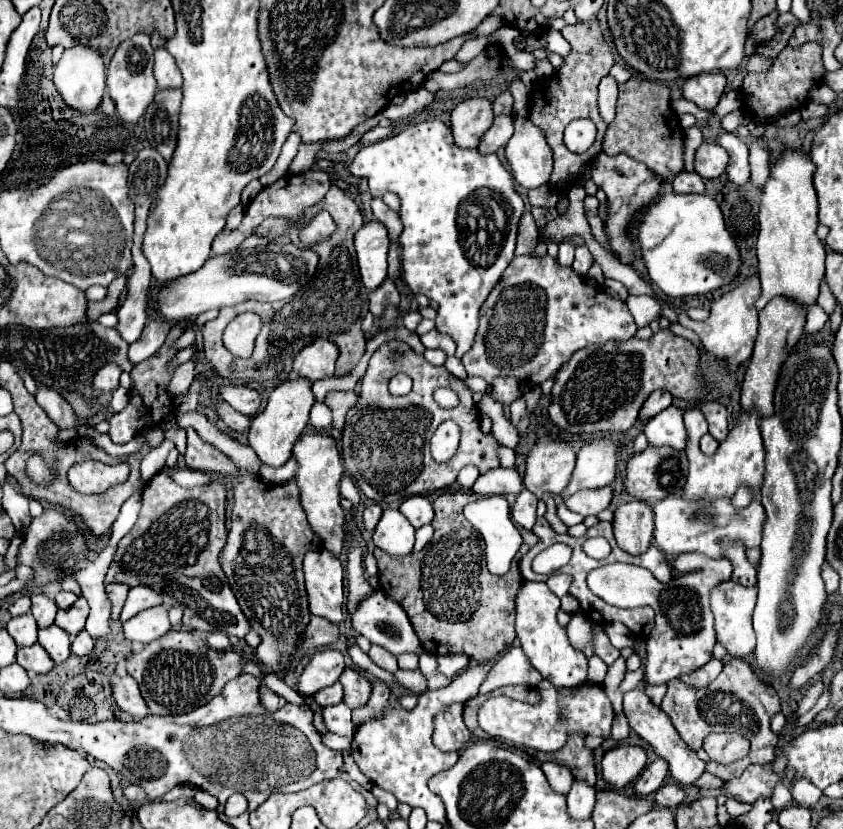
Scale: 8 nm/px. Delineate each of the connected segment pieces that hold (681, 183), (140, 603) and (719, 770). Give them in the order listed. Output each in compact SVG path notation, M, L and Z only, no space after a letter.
M679 172L673 178L673 190L681 192L681 194L689 194L689 192L703 192L705 184L701 180L701 176L697 172Z
M149 586L131 588L129 596L127 596L127 602L123 606L123 612L121 612L121 622L127 622L137 612L153 608L153 606L159 606L159 604L163 604L161 596L155 590L149 590Z
M734 658L729 663L724 663L721 674L713 682L713 690L697 690L685 686L681 680L671 680L667 686L669 690L661 702L661 710L671 718L675 730L691 750L699 750L703 738L711 732L741 732L743 736L749 738L751 752L745 758L741 758L733 766L707 766L711 774L727 782L729 778L741 776L743 770L751 764L765 766L775 760L775 748L779 736L771 732L769 720L773 714L781 710L779 696L773 686L759 682L747 658Z

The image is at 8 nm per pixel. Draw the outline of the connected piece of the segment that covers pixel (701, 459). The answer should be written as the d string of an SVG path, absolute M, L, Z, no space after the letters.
M687 408L683 414L685 430L687 430L686 454L689 458L689 476L683 490L685 498L719 498L719 496L733 496L739 484L747 484L759 494L761 478L763 478L763 440L759 430L759 414L747 412L741 414L739 426L729 432L729 436L719 444L717 452L713 456L701 454L699 440L707 432L707 420L699 408Z

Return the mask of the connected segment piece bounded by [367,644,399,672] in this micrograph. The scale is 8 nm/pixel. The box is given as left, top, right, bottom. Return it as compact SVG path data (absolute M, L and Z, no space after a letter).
M373 644L371 650L369 650L367 654L369 654L369 658L371 658L377 666L381 666L383 670L387 670L387 672L397 672L397 670L399 670L399 666L397 666L397 658L395 658L391 652L387 652L385 648Z

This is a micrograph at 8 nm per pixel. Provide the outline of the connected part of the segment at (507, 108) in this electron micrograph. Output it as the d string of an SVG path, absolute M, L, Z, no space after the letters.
M509 90L503 92L503 94L499 94L499 96L495 98L495 102L493 102L493 112L495 112L495 114L513 112L513 96L511 96Z

